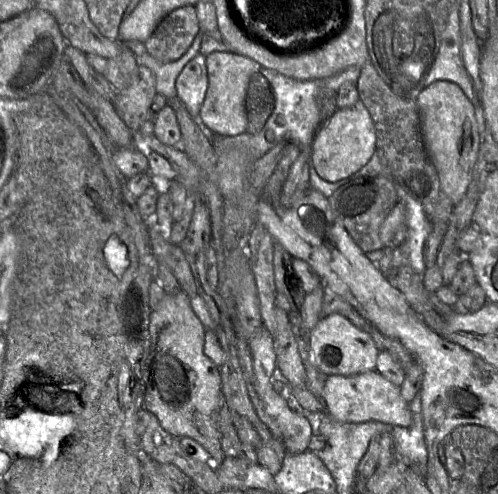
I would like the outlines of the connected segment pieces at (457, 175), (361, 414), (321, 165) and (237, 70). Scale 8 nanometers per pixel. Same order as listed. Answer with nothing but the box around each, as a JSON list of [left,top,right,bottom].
[[416,81,481,206],[322,371,413,427],[311,100,375,182],[198,51,261,136]]

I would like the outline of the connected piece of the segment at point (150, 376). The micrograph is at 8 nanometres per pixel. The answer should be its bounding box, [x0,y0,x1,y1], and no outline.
[144,290,226,468]

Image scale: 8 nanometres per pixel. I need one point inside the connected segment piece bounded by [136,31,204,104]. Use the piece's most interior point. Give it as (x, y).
(166, 74)

